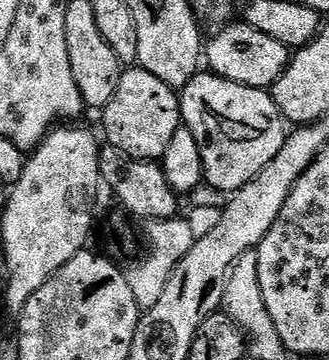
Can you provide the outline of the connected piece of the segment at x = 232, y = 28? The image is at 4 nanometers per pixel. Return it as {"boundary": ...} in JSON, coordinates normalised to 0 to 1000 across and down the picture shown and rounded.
{"boundary":[[[736,56],[702,58],[672,81],[675,86],[641,117],[635,108],[620,128],[620,172],[635,203],[666,206],[672,217],[781,250],[830,242],[878,181],[888,142],[851,122],[851,111],[827,111],[827,100],[802,100],[802,89],[778,89],[778,78],[748,69]]]}

